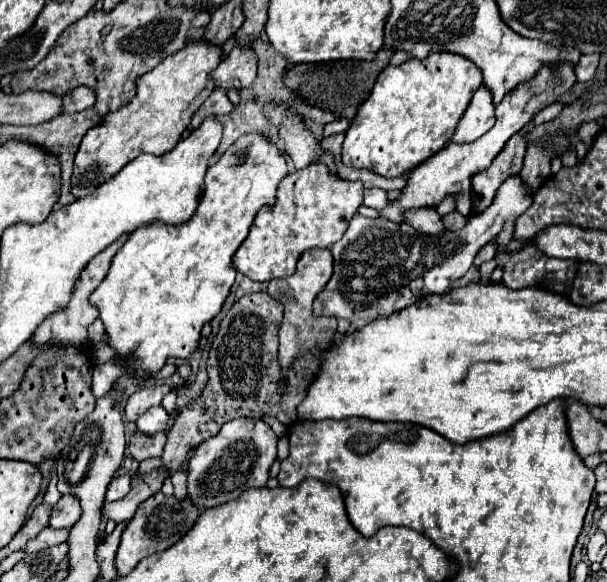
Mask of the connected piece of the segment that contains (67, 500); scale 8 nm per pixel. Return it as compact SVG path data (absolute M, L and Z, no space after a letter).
M62 495L62 499L54 505L52 515L50 515L50 525L52 527L72 527L78 517L82 515L82 507L78 497L72 495Z

